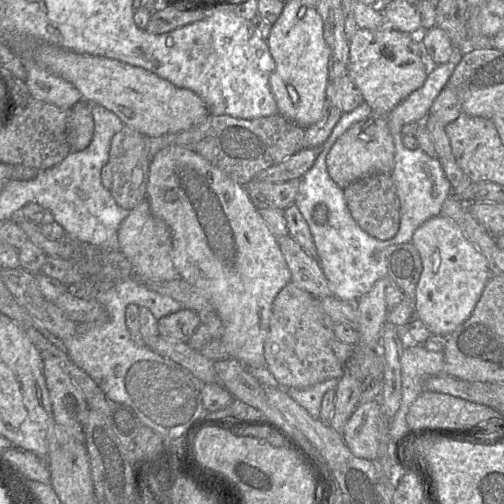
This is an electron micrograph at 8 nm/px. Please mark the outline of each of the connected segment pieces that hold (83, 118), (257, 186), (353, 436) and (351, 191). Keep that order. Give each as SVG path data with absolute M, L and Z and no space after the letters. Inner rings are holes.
M82 99L71 108L67 123L67 141L71 152L86 149L92 141L94 120L91 106Z
M253 178L244 187L258 210L285 210L293 205L300 186L300 179L269 182Z
M379 400L359 403L344 427L342 437L358 458L375 460L378 453Z
M375 173L350 183L343 189L347 208L358 226L378 240L393 238L400 226L400 199L391 173Z

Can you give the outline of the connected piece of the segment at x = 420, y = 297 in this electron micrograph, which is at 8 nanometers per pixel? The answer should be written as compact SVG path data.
M442 215L420 225L414 231L411 242L422 261L414 317L420 319L431 334L448 335L469 318L479 301L490 278L487 259L453 220Z

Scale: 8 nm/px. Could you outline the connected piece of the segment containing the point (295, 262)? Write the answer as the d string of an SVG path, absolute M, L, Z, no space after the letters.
M289 235L276 237L291 272L291 281L315 298L333 296L330 285L318 263Z

